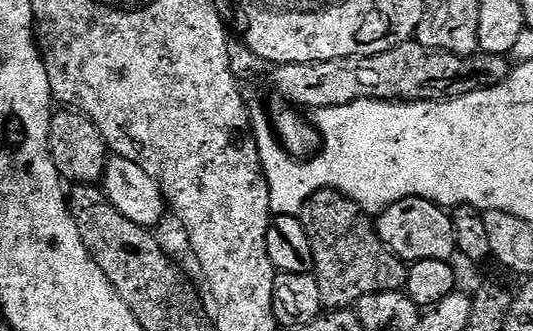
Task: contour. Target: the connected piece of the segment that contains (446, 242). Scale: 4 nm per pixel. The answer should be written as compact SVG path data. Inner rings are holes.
M406 197L378 214L373 233L383 248L394 253L400 262L414 263L425 259L451 261L457 253L457 245L455 249L455 225L447 213L450 212L444 206L434 205L420 197Z

